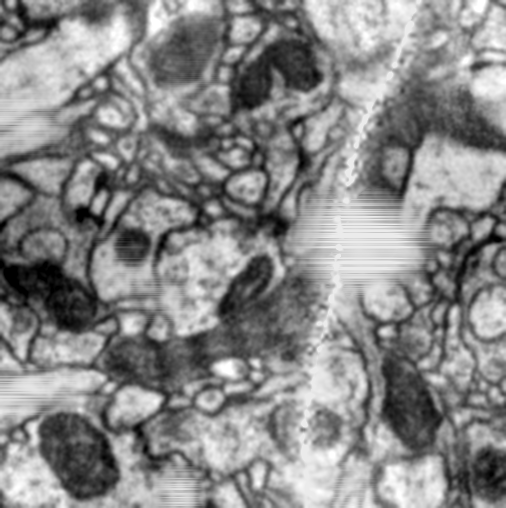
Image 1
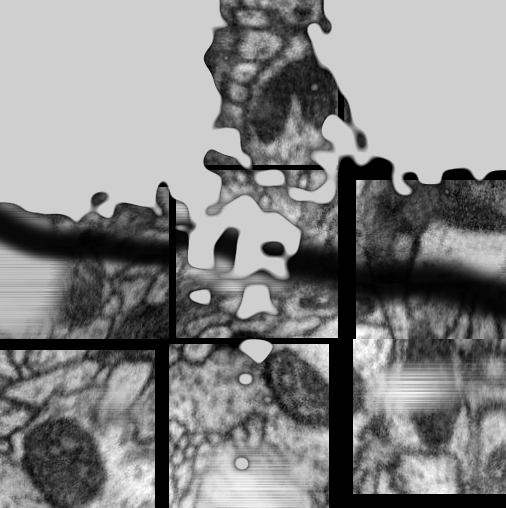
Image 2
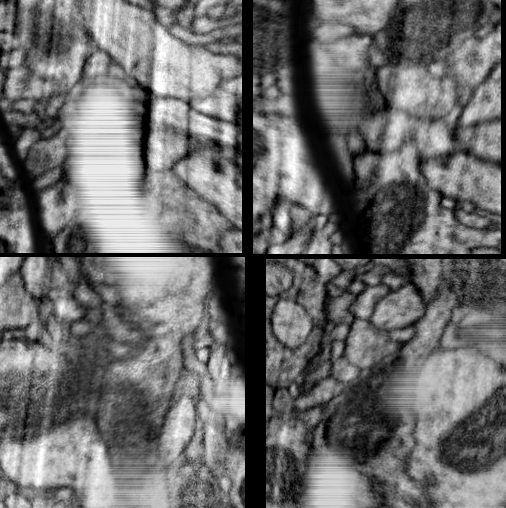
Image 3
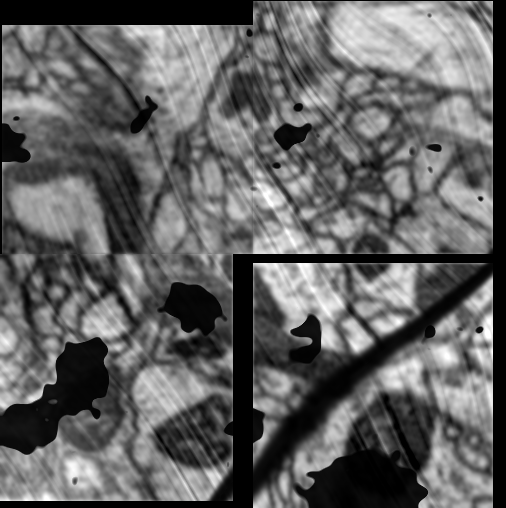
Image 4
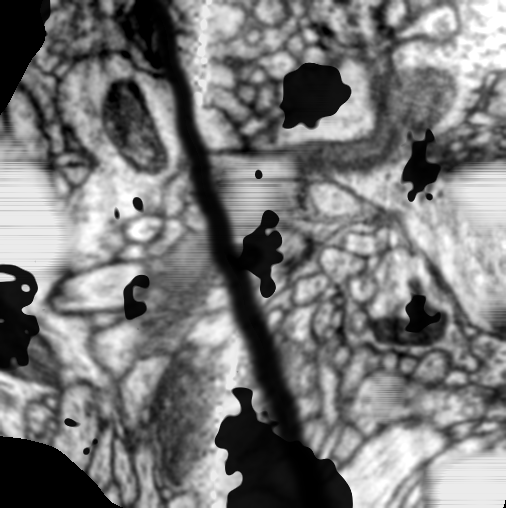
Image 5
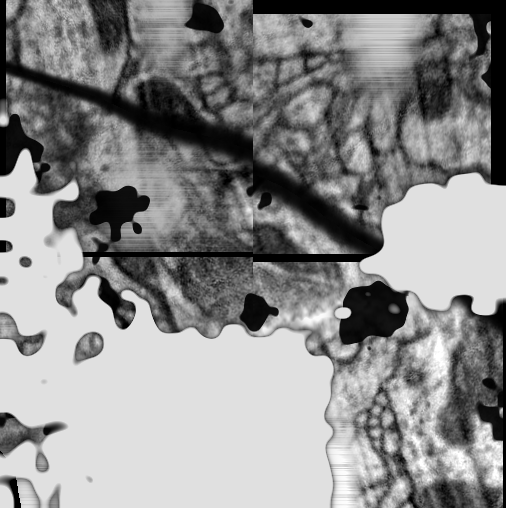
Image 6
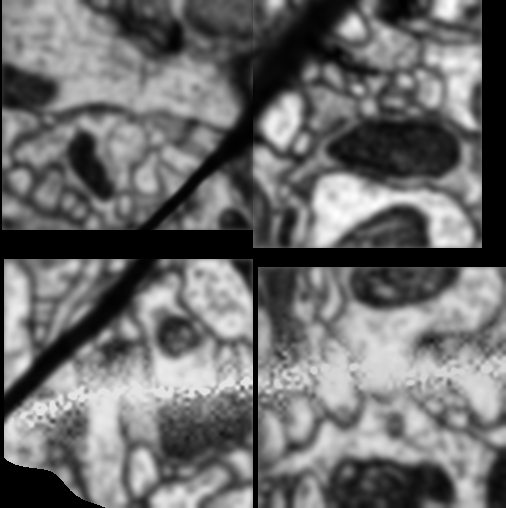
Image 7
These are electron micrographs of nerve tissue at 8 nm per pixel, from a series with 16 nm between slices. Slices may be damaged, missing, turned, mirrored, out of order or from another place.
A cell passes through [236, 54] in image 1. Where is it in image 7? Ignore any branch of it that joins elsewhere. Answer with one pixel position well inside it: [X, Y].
[68, 200]

